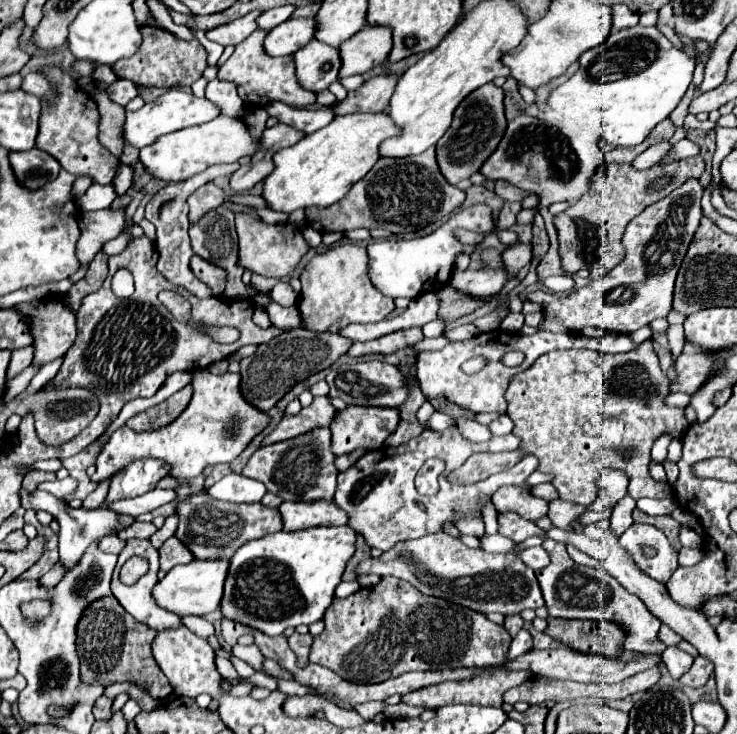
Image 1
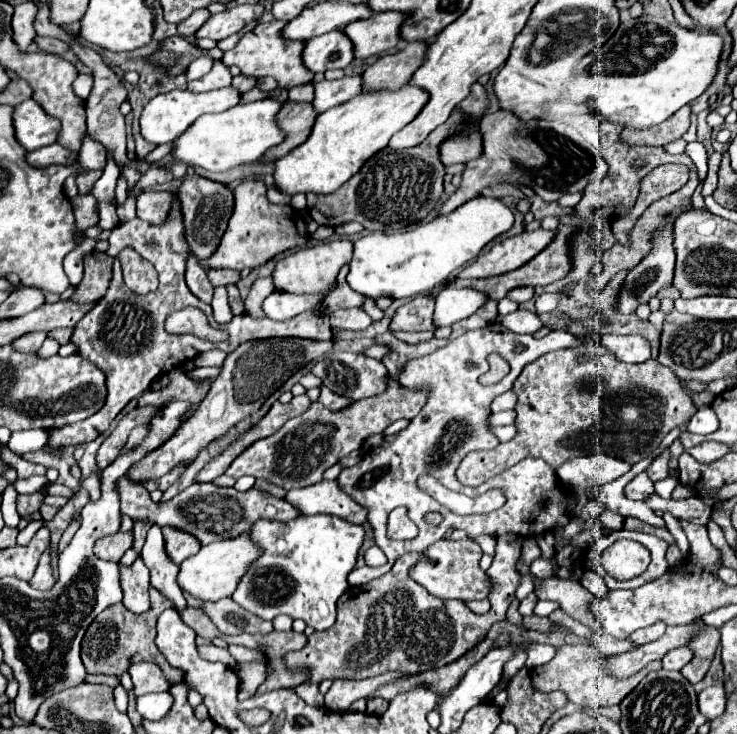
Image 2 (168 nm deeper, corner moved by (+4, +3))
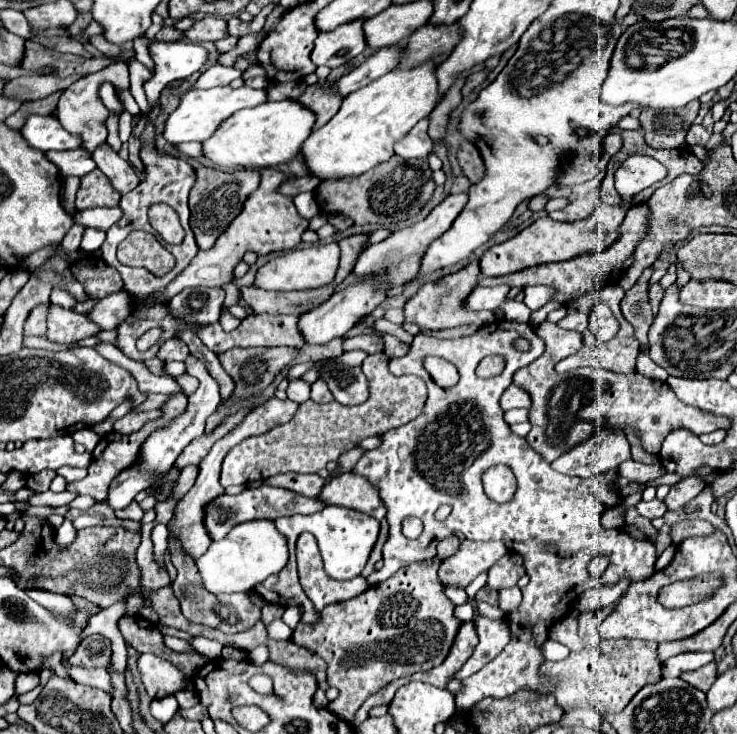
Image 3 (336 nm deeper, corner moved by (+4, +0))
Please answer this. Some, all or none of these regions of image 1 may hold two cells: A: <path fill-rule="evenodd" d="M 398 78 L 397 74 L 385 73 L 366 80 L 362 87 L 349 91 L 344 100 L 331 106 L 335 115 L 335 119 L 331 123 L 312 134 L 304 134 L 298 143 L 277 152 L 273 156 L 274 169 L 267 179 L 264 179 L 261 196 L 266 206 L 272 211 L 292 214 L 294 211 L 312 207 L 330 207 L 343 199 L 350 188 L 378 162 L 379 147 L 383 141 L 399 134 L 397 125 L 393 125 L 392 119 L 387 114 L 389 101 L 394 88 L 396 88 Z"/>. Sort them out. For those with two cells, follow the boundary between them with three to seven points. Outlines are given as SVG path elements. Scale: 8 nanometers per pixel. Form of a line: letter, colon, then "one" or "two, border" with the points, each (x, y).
A: two, border (386, 112), (357, 111), (335, 117)

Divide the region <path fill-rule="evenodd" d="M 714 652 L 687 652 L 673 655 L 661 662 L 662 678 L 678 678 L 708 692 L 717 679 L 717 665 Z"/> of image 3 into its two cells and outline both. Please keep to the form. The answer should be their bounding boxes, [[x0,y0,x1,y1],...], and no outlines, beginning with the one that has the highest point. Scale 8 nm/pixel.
[[661,652,714,678],[680,660,717,692]]

